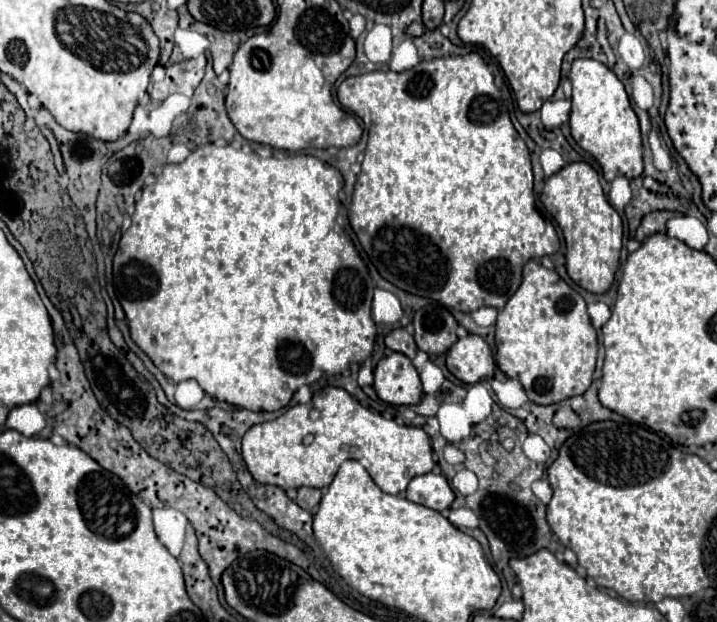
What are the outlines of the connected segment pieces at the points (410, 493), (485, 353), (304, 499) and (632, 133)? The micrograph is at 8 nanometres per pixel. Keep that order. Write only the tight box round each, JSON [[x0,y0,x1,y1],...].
[[405,473,455,511],[447,335,496,383],[295,487,321,511],[569,59,643,181]]

